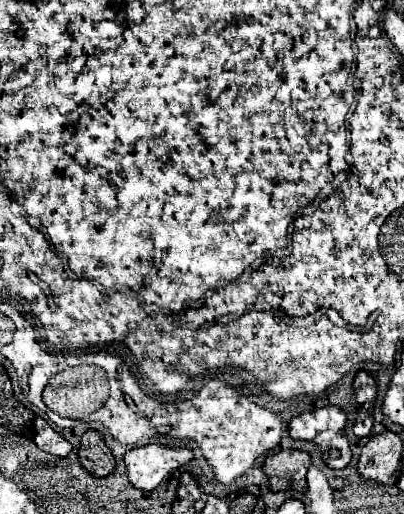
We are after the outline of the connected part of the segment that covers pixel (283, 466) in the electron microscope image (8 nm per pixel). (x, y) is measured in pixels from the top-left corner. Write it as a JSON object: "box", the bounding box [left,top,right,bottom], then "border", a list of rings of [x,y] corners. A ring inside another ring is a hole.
{"box":[263,451,311,491],"border":[[[279,451],[279,453],[271,453],[267,455],[265,463],[263,463],[263,471],[265,475],[269,477],[269,491],[287,491],[287,489],[293,489],[293,491],[305,491],[305,473],[311,465],[311,459],[305,451]],[[287,473],[293,475],[293,483],[289,483],[285,477]]]}

